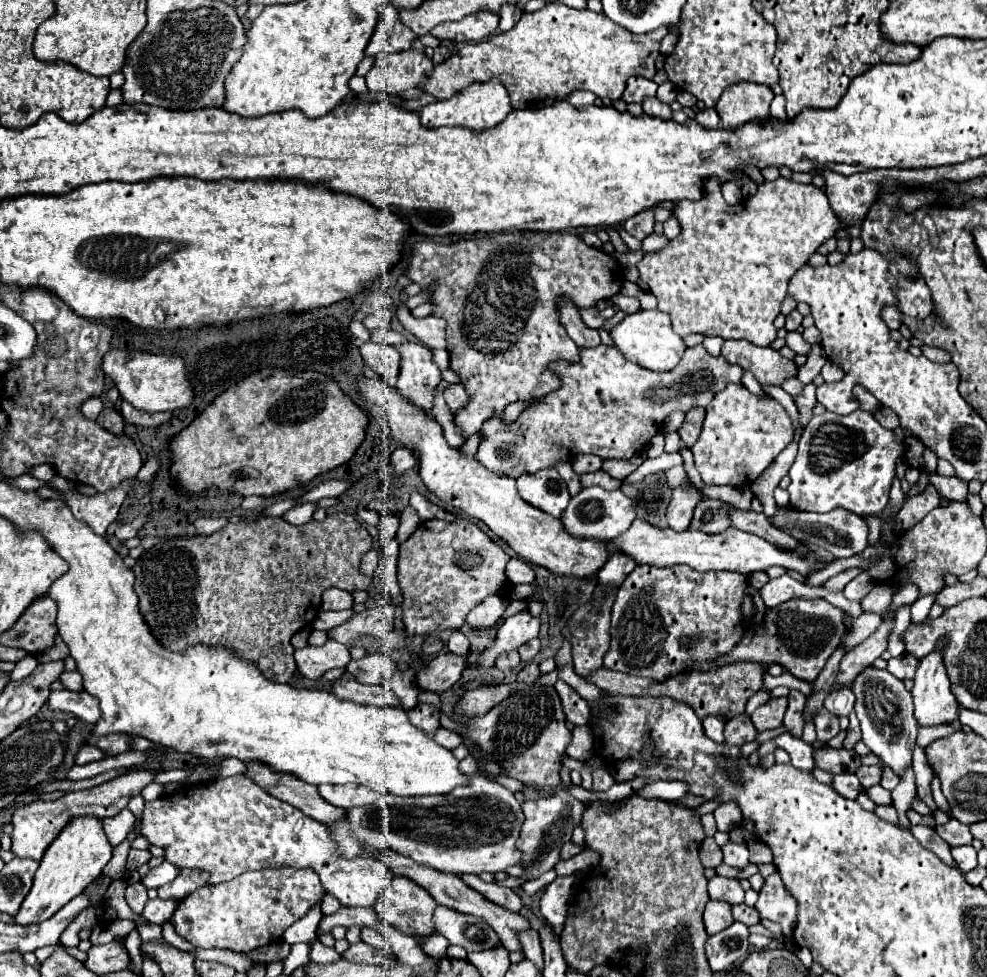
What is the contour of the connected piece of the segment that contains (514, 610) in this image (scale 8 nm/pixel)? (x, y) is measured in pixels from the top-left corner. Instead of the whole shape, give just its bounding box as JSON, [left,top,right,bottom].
[497,600,527,626]

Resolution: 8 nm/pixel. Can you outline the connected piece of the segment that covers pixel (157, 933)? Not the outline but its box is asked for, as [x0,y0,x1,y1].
[134,920,162,942]

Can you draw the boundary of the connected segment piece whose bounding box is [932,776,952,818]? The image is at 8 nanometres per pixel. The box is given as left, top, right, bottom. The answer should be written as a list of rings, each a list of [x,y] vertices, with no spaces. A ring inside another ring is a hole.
[[[936,776],[932,778],[932,794],[934,794],[934,800],[936,800],[938,808],[940,808],[942,812],[946,812],[946,814],[948,814],[948,816],[952,818],[952,812],[950,812],[950,806],[948,806],[948,802],[946,802],[946,798],[944,798],[942,790],[940,790],[940,782],[938,782],[938,778],[936,778]]]

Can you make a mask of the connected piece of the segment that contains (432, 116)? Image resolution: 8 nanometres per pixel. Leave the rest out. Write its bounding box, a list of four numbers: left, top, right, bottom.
[420,78,512,130]

